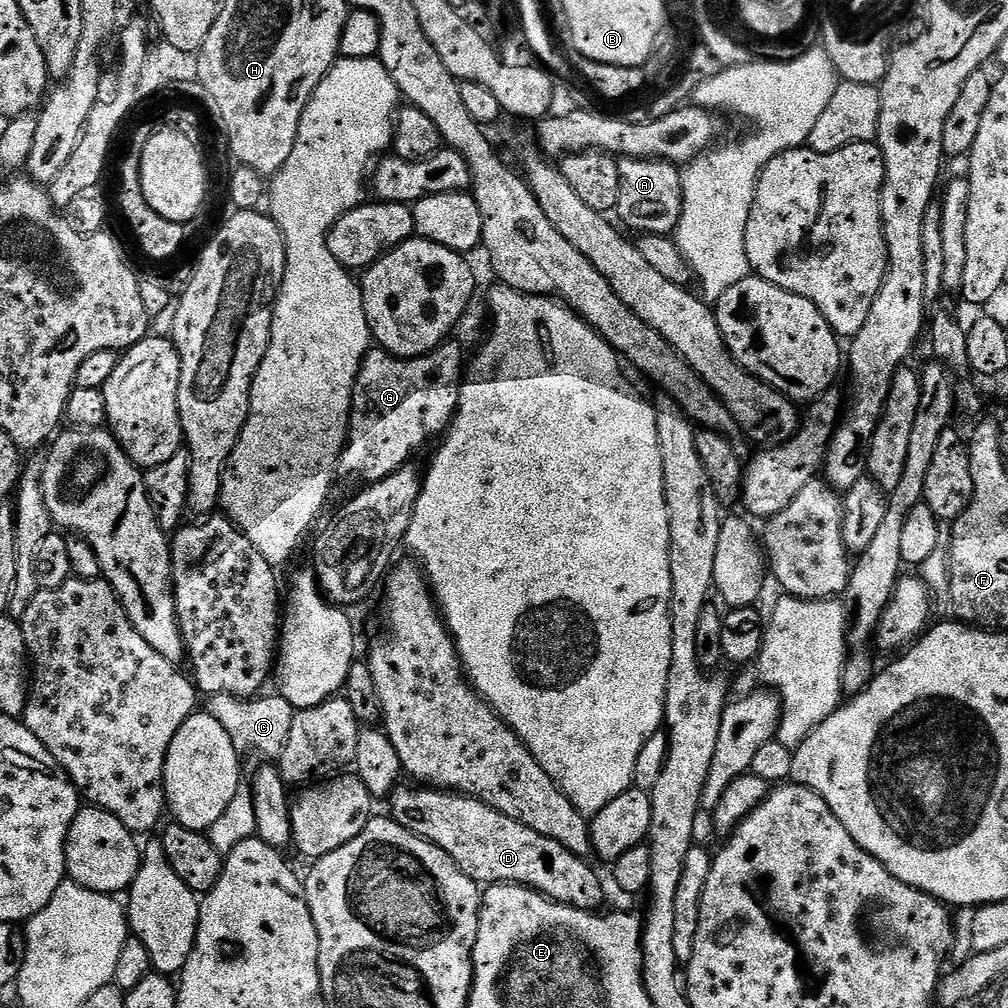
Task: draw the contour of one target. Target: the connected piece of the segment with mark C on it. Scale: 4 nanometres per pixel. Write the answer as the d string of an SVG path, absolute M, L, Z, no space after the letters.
M214 694L207 697L204 710L225 727L238 752L254 752L264 756L263 759L276 760L285 749L296 709L279 694L262 697L248 699L230 694Z

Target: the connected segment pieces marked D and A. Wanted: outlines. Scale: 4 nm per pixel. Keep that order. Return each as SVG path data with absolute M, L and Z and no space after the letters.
M400 786L390 797L391 819L423 840L436 844L481 886L522 884L559 904L569 904L587 912L603 909L604 884L583 856L575 856L566 846L522 826L514 818L486 806L471 796L427 786Z
M624 158L619 165L620 197L614 209L615 215L620 215L619 223L625 229L633 228L636 234L667 236L675 233L684 210L684 178L681 169L668 160Z

